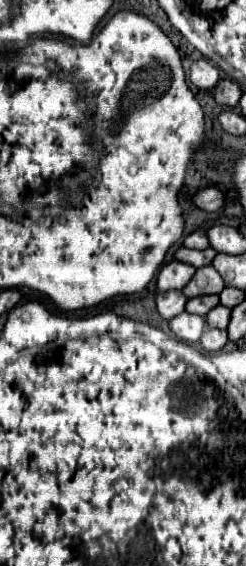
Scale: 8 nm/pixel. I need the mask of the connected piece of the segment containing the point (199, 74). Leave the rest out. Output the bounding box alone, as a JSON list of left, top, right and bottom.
[189,58,219,88]

